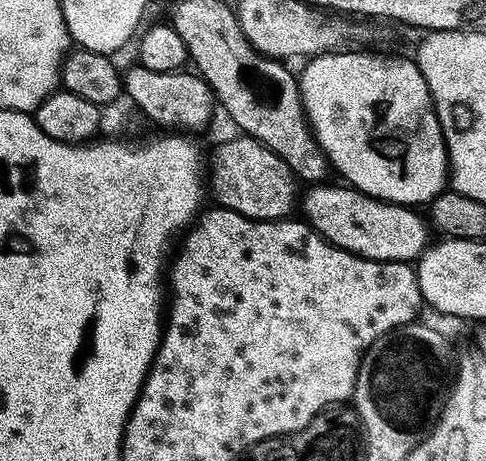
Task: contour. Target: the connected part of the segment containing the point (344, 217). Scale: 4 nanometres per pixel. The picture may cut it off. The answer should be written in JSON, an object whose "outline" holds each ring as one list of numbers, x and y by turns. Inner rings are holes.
{"outline":[[315,184,302,195,302,217,308,226,321,235,327,242,332,242,350,254,360,254,362,258,378,262,414,263,427,249,428,223,418,214,418,209,410,205,399,205,363,194,347,184]]}

